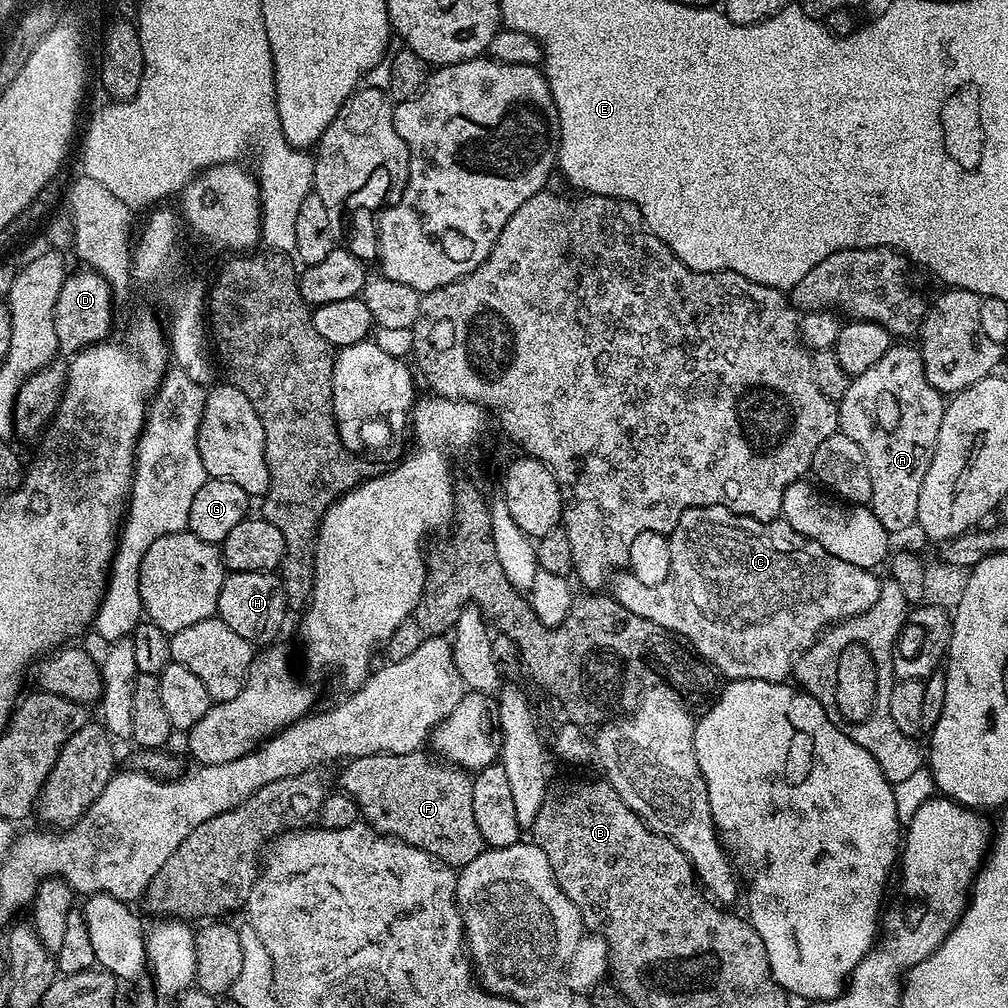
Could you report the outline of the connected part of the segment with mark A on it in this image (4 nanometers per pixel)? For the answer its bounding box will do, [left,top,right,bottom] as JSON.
[811,342,945,534]

